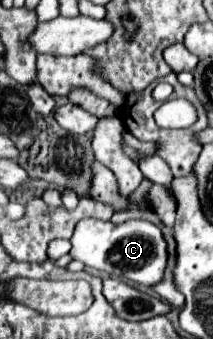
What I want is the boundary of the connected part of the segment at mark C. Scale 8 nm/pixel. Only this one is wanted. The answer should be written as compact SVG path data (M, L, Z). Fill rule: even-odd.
M84 218L76 224L72 242L72 258L84 262L90 268L102 270L114 278L128 278L144 286L156 286L164 280L164 270L168 262L168 250L162 230L148 220L126 220L122 224L112 224L110 220Z

